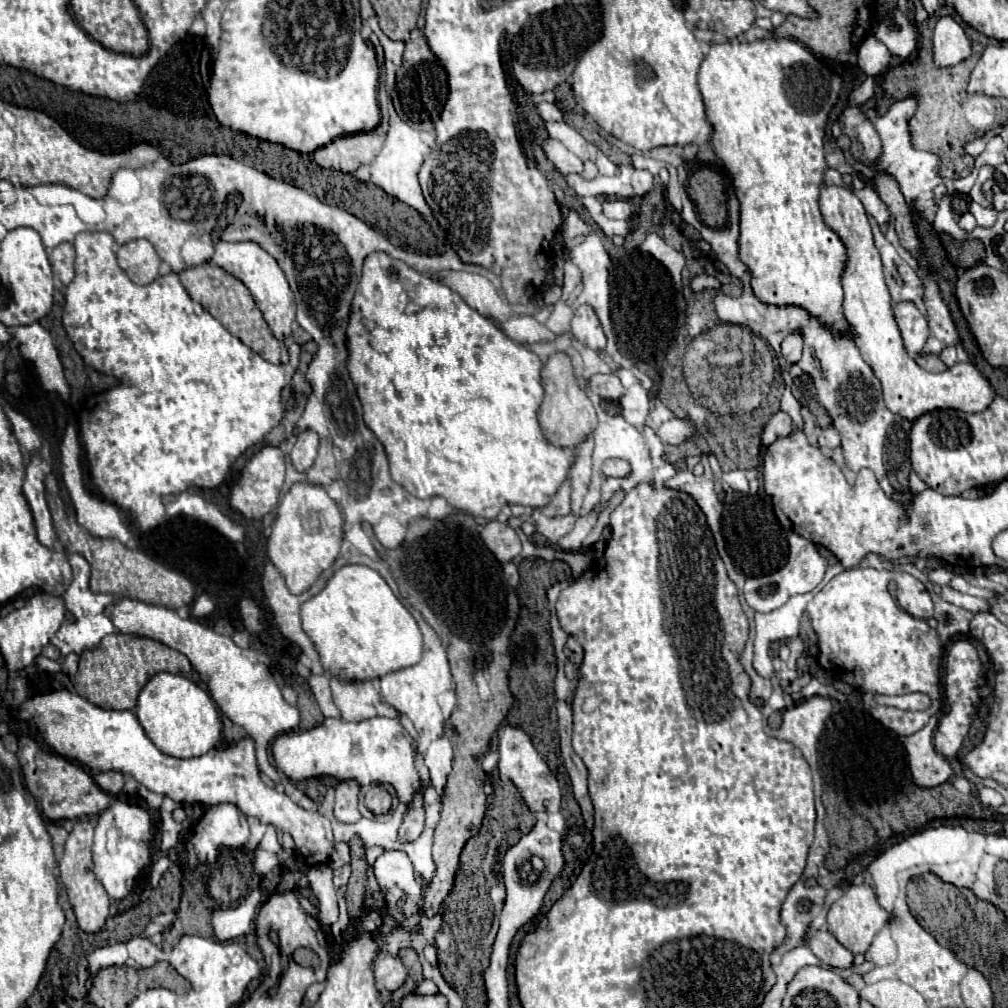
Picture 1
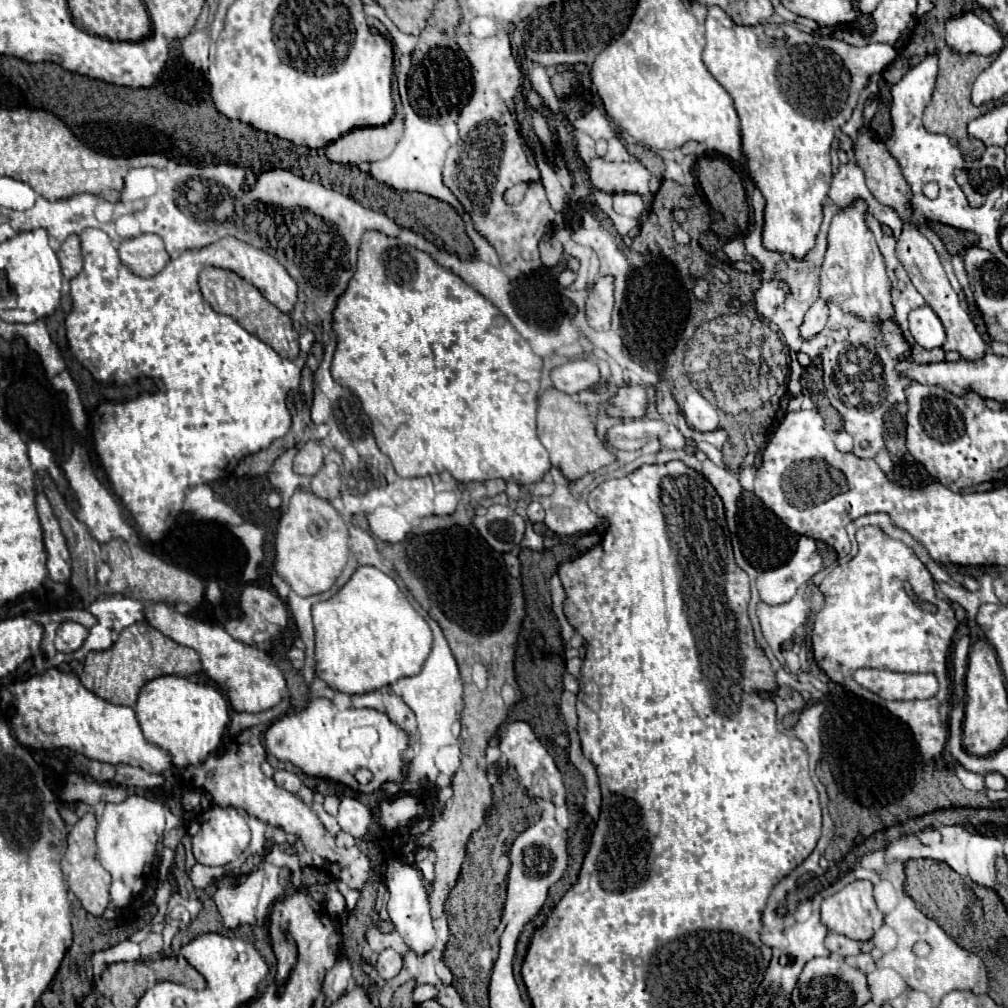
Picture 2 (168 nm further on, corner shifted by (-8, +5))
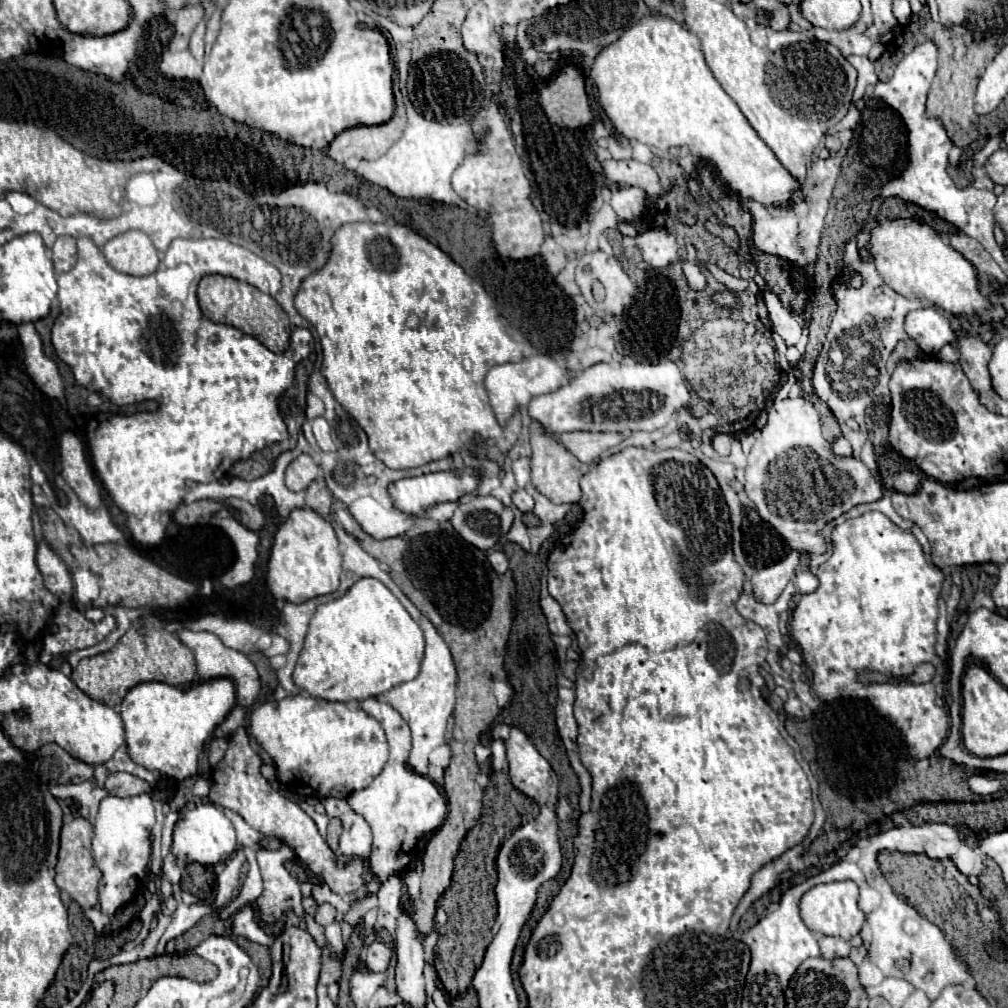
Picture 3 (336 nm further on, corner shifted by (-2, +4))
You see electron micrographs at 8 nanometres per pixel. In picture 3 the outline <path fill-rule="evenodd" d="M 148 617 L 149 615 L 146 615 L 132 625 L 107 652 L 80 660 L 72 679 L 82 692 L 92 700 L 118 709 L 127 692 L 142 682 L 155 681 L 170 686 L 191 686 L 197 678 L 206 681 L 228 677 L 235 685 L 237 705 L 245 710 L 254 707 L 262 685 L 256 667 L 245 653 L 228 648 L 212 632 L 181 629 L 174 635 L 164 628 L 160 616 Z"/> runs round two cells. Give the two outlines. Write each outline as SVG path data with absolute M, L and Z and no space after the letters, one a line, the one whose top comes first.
M160 616L148 617L132 625L107 652L80 660L72 679L92 700L118 709L127 692L142 682L164 682L170 686L191 686L196 682L197 664L190 648L164 628Z
M181 629L177 632L177 638L193 653L197 664L197 678L201 681L214 678L224 678L233 680L236 689L237 705L245 710L250 710L257 703L258 696L261 693L260 677L256 667L247 655L239 650L228 648L222 640L212 632L208 631L193 631L190 629Z

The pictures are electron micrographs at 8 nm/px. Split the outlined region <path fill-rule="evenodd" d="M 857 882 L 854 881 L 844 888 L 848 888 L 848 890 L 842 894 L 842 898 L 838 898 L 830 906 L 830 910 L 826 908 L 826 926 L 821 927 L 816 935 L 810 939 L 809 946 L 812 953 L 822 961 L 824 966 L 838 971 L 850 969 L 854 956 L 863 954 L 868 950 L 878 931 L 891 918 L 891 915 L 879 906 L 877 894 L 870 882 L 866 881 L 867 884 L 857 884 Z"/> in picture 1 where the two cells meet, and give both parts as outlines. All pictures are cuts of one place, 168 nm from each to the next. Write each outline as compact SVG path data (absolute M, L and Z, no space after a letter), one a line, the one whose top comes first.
M854 881L846 886L847 889L842 898L838 898L830 910L826 908L825 923L829 932L854 955L863 954L868 950L868 947L873 943L873 938L876 937L878 931L885 926L891 918L891 915L886 912L878 904L875 890L871 887L870 882L867 884L857 884Z
M826 926L821 927L816 935L810 939L810 949L824 966L842 971L850 969L853 965L854 954L844 948L836 938L829 932Z

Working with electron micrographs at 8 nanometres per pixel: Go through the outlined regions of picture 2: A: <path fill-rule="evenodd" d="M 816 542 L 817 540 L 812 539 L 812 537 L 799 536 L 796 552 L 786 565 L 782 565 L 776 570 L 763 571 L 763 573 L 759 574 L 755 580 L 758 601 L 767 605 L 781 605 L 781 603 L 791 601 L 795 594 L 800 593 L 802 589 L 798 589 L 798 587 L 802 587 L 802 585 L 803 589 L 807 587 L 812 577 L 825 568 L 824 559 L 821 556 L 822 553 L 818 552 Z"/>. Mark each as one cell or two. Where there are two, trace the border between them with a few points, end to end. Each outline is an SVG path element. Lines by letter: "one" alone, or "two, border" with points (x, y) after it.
A: one

